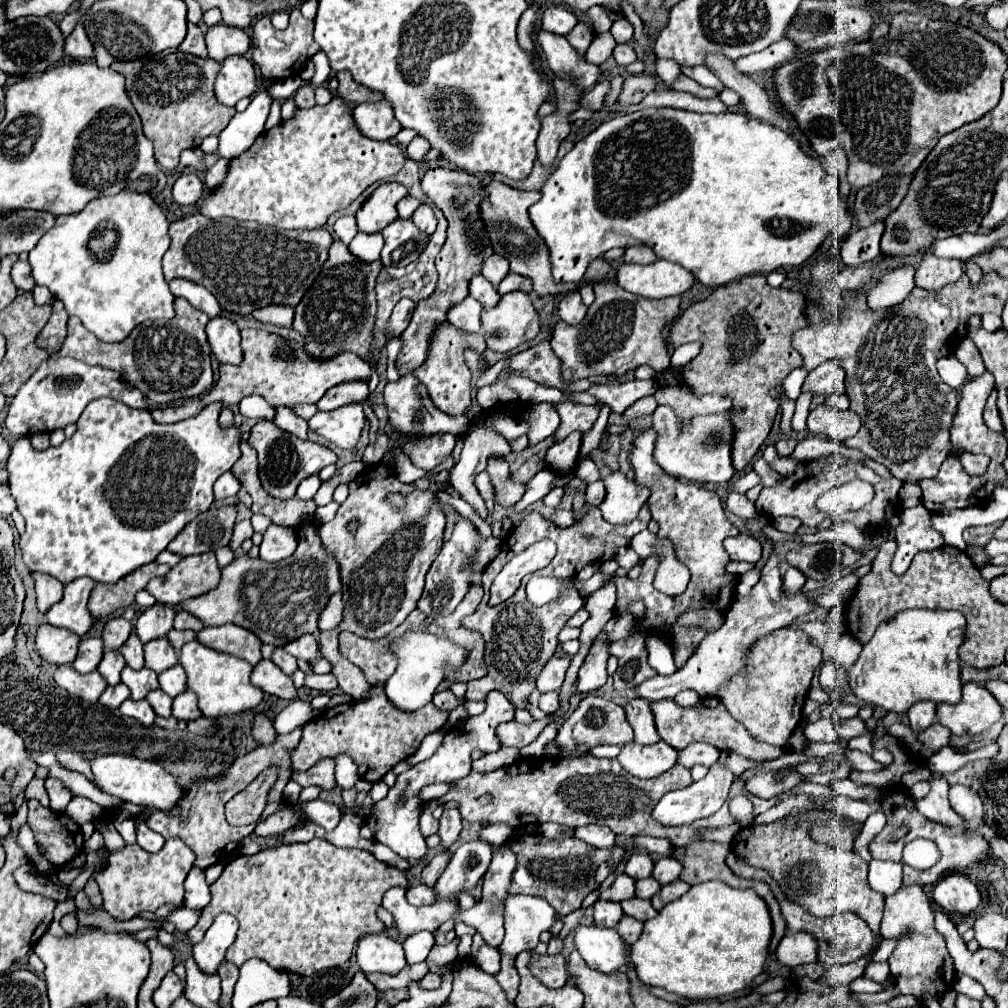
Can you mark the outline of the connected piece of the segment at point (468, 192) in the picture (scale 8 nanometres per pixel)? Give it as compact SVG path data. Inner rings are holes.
M430 168L422 178L422 188L434 200L434 204L444 212L444 216L448 220L448 238L436 256L436 268L440 274L438 288L430 298L424 298L416 304L412 320L400 336L402 348L396 358L396 370L400 376L404 376L404 372L412 372L426 360L426 352L428 352L428 344L430 344L434 326L440 322L446 322L448 308L468 296L470 278L474 274L480 274L482 262L494 254L492 244L484 230L484 222L478 214L478 204L484 198L484 188L476 176L472 176L464 170Z

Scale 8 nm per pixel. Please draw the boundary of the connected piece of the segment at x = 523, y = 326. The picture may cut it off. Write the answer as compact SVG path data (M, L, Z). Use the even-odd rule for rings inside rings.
M510 292L500 298L500 302L494 308L484 308L480 314L482 320L482 336L486 340L486 346L494 352L510 352L518 348L522 342L532 340L540 332L540 318L538 312L532 306L532 298L524 292Z

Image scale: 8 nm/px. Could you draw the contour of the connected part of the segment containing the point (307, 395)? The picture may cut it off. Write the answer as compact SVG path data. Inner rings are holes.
M246 328L242 330L242 350L244 350L244 360L240 366L220 366L220 378L206 392L204 398L200 400L184 400L182 404L168 404L168 406L158 406L152 410L152 418L156 422L176 422L184 420L190 416L196 416L206 404L210 402L220 402L224 406L236 406L244 396L258 394L264 396L268 404L272 406L294 406L294 404L316 404L326 390L344 384L344 382L370 382L370 364L356 356L354 352L340 352L336 356L330 356L328 360L316 360L314 356L308 356L304 352L304 346L298 342L288 342L276 334L270 334L266 330L254 330ZM280 346L290 346L292 354L288 358L278 358Z

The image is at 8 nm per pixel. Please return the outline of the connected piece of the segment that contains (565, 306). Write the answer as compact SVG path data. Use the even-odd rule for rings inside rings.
M568 292L558 304L558 314L568 324L574 324L574 326L580 324L586 316L586 306L582 304L580 294L578 292Z

